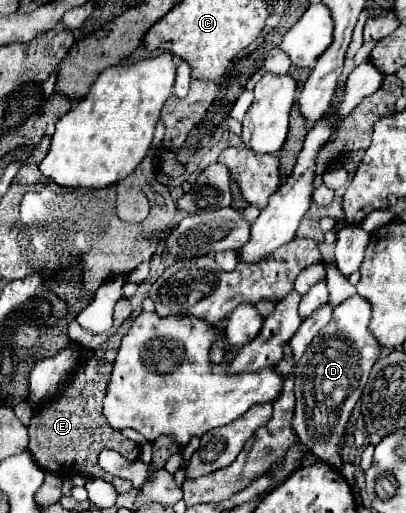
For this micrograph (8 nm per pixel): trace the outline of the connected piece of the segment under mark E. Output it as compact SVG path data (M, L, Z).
M92 356L86 364L78 366L64 392L52 402L48 402L46 406L34 410L28 428L30 434L28 450L34 456L34 460L48 472L56 472L60 476L84 474L88 478L104 478L116 488L118 494L128 494L134 490L132 482L124 478L116 478L98 466L98 454L104 448L112 448L120 452L126 460L136 460L140 456L140 446L124 438L120 430L108 426L104 418L102 400L106 396L106 388L110 380L110 368L112 368L110 364L100 364L96 356Z

